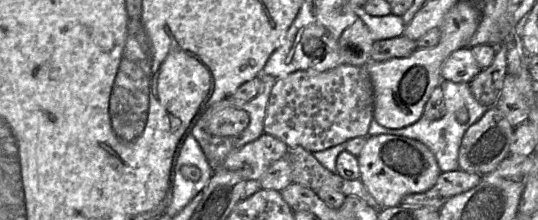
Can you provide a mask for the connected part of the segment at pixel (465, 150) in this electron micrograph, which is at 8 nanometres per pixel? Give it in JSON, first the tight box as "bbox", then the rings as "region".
{"bbox":[458,107,514,176],"region":[[[489,107],[484,115],[467,129],[462,138],[458,155],[458,170],[480,176],[494,171],[510,155],[514,129],[498,108]]]}

